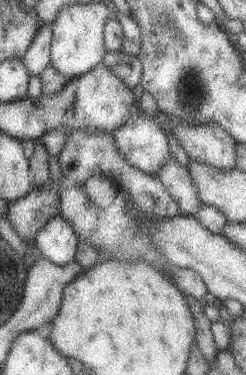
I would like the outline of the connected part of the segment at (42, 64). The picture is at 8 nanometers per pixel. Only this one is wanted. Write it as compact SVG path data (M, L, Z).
M52 24L42 25L20 58L19 62L23 64L29 76L39 77L40 72L49 66L51 30Z

